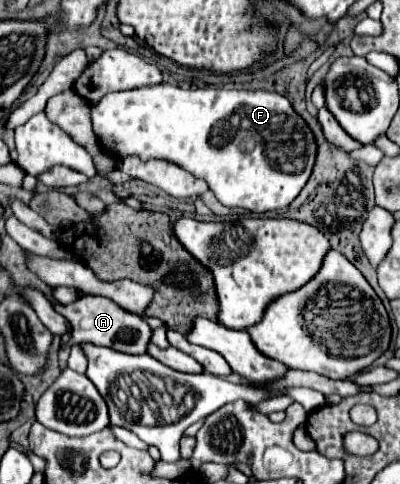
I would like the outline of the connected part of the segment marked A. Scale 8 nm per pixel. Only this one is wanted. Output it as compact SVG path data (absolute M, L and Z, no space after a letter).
M83 294L71 304L55 304L55 310L69 320L73 328L71 342L91 342L95 346L107 346L125 354L145 354L147 350L147 342L151 338L151 328L147 326L147 322L141 316L119 308L113 300L107 300L105 296Z

